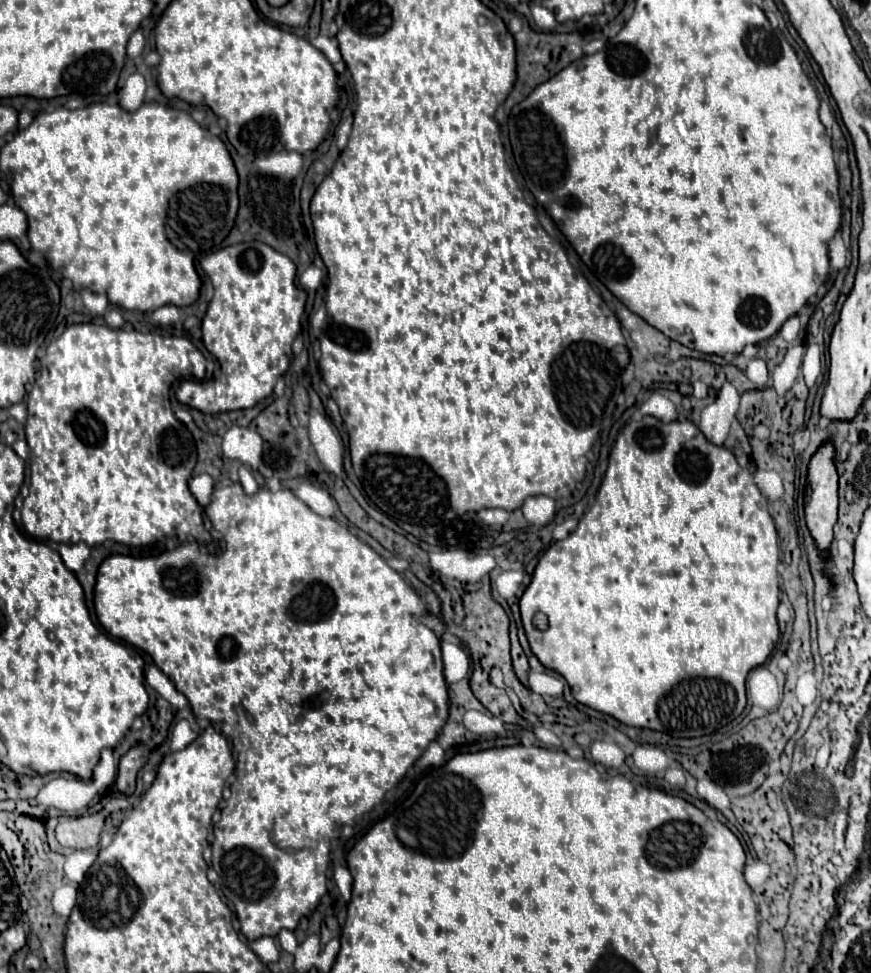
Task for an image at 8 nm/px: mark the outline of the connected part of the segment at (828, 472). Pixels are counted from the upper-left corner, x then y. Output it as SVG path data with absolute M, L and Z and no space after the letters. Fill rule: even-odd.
M823 441L809 461L807 487L805 487L805 519L807 527L821 551L825 551L833 539L833 525L837 521L837 469L833 465L833 443Z

